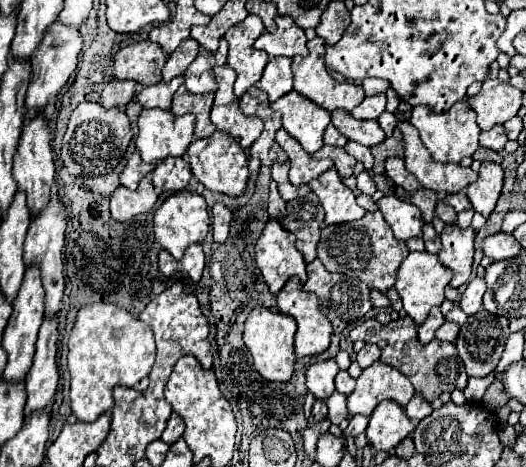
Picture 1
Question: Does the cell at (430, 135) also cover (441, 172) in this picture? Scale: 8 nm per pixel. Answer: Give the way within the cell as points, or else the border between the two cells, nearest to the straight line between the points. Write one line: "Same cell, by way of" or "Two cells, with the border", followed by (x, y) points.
Two cells, with the border (410, 121), (414, 128), (418, 129), (425, 149), (427, 149), (429, 155), (435, 161), (459, 164)

